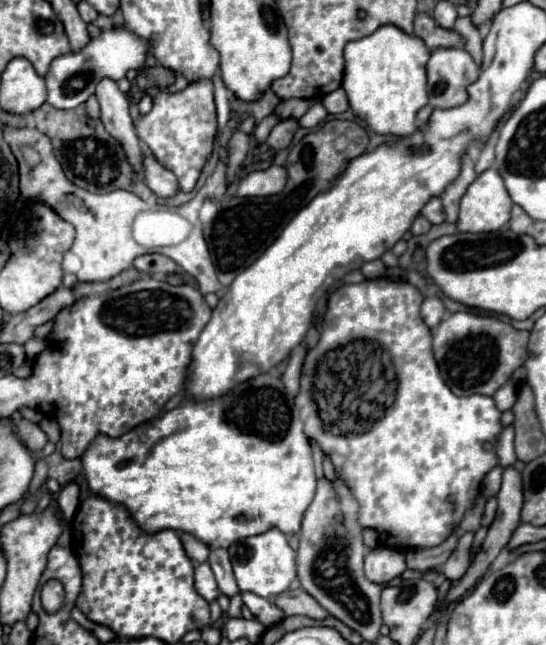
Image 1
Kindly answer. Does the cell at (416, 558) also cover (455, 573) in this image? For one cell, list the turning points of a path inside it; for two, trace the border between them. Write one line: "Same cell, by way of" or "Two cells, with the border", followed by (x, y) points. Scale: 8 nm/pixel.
Two cells, with the border (441, 568), (443, 566), (443, 563), (447, 562), (447, 559), (451, 556), (451, 553), (456, 549), (458, 538)

